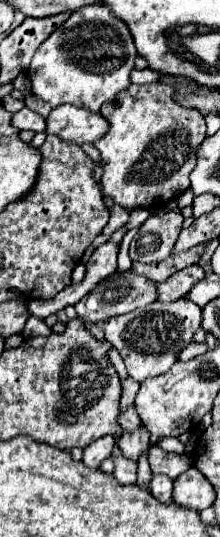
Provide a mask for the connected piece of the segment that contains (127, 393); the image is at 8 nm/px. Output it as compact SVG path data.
M126 377L126 379L120 379L120 385L122 385L120 409L128 409L128 407L134 403L134 397L136 397L136 393L138 393L138 387L140 387L140 383L136 383L134 379Z

